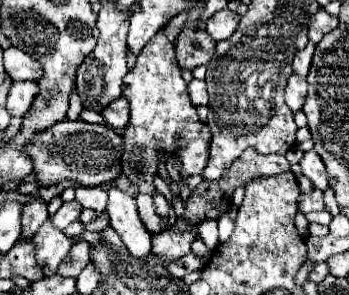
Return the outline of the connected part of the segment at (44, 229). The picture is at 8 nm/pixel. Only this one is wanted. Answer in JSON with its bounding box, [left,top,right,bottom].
[32,223,100,275]

